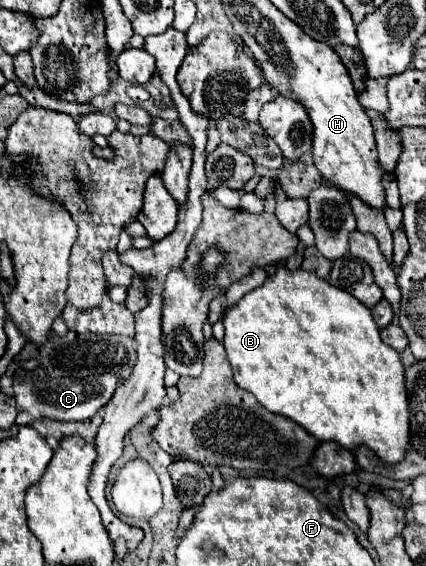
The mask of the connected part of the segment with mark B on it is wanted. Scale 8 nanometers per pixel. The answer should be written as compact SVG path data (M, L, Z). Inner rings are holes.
M278 267L276 275L268 277L262 287L246 293L232 309L224 311L224 329L226 329L226 335L224 335L222 343L226 349L228 361L232 365L236 385L250 391L264 409L268 409L270 413L280 413L280 415L296 421L312 437L320 437L320 441L334 441L340 447L350 449L350 451L356 451L358 447L366 445L388 467L396 465L404 459L404 455L410 447L410 411L408 411L408 397L406 397L406 385L404 385L404 367L402 367L400 355L380 339L380 329L374 323L370 309L364 307L360 301L356 301L356 297L352 297L350 293L346 293L342 289L336 289L334 285L316 277L310 271L302 271L302 269L288 271L286 267Z

